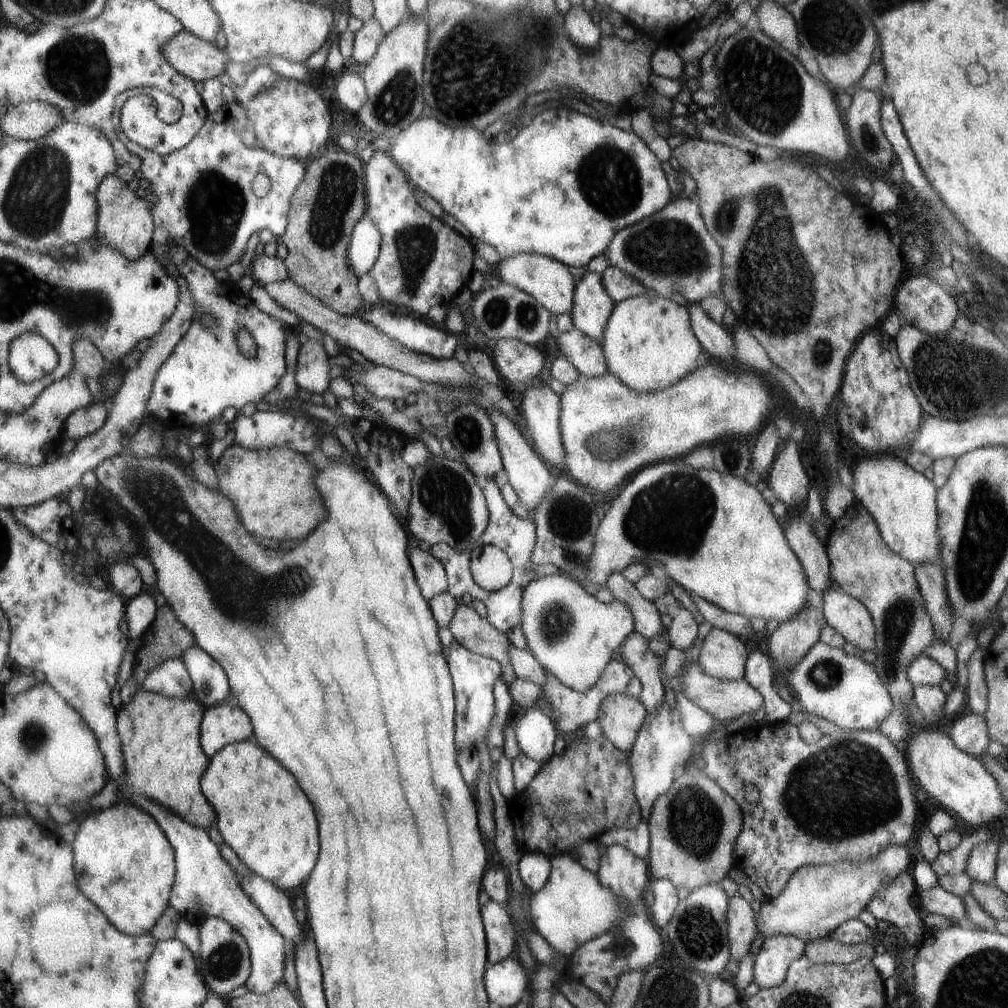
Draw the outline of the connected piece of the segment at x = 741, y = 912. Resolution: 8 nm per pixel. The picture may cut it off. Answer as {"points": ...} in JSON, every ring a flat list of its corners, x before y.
{"points":[[739,893,729,898,727,910,729,951,732,952,732,958,739,962,748,954,752,942,759,934,754,917,755,912,750,903]]}

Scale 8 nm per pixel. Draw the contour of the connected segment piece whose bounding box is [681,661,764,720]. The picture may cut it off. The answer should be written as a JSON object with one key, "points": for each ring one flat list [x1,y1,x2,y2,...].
{"points":[[699,661,690,663,682,675,683,690,685,695,692,699,692,702,698,703,702,710,711,714,718,720,734,720,741,717,746,712,755,712,763,706,763,696,752,688,751,684,744,679,739,681,725,681,716,677,708,676,700,666]]}

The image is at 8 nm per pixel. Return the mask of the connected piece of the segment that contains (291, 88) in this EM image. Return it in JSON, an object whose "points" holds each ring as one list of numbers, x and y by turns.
{"points":[[281,78,272,86,265,88,246,106,250,128,260,139,262,146,277,155,289,159,306,161,330,140,332,132,332,112,320,92,307,82]]}

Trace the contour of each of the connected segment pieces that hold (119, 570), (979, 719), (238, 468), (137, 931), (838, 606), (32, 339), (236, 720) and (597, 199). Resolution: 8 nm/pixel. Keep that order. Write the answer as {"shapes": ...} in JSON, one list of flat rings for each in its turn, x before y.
{"shapes":[[[117,560,109,568,109,579,111,587,118,591,128,601,139,597,144,592,144,580,140,570,132,564,124,564]],[[976,713,962,716,959,720,956,720,950,728,949,735,950,740,961,751,975,756,978,760,982,753,987,752,987,748,992,741,986,719,983,715]],[[232,444,217,460,215,467,222,490,236,502,244,524,248,524,248,530,254,536,302,540,328,518,324,496,316,484,319,469,312,460,292,448,256,452]],[[116,804,106,810,98,810,88,816,81,824,75,840,76,874,80,888,84,894,100,904,108,918,122,932,132,936,142,936,151,933,154,926,166,914,171,905,171,898,175,891,178,876,177,856,175,845,161,824,156,822,154,816,140,810,134,804]],[[830,588,823,594,824,606,821,613,826,623,837,630,846,642,860,650,877,649,876,627,868,609,844,591]],[[24,335,15,340,11,350,11,365,18,378,27,383,51,375,60,361,58,350,44,335]],[[233,700,206,708,201,739,212,759,231,744,253,740,254,732,252,718]],[[564,107,546,109,537,116,538,118,534,120,534,124,524,128,520,132,520,136,514,142,510,142,510,144,508,142,504,142,504,144,490,142,490,140,484,138,484,134,480,132,480,129,474,127,452,128,434,116,423,116,410,128,401,132,392,140,393,147,390,154,403,168,403,171,407,173,407,176,416,187,420,187,428,194,431,194,442,204,447,213,451,214,469,229,472,237,487,242,496,248,500,252,502,259,507,259,520,253,536,253,537,255,549,256,559,260,570,268,586,268,594,258,607,253,612,241,621,230,654,216,657,212,664,210,676,197,674,192,672,192,672,188,670,188,670,182,668,182,668,176,664,172,664,166,662,166,660,157,648,146,647,141,635,131,626,132,622,128,616,128,612,124,600,122,596,118,591,118,574,109,568,110,568,108]]]}

